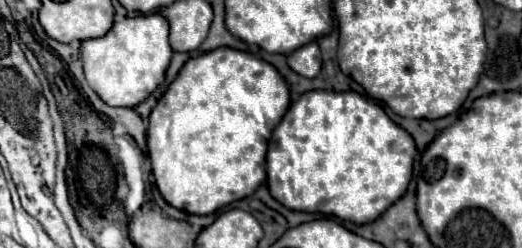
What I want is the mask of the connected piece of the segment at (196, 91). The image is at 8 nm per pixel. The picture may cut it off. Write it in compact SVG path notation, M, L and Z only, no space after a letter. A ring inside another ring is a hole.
M220 47L188 59L176 81L150 113L147 130L148 157L162 197L176 209L210 215L224 205L252 195L266 179L266 149L272 129L280 123L290 105L288 85L270 63L250 53Z

